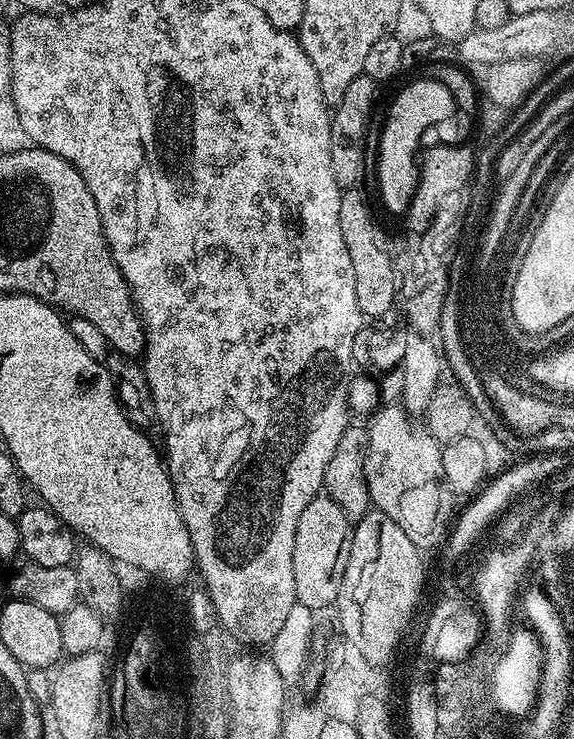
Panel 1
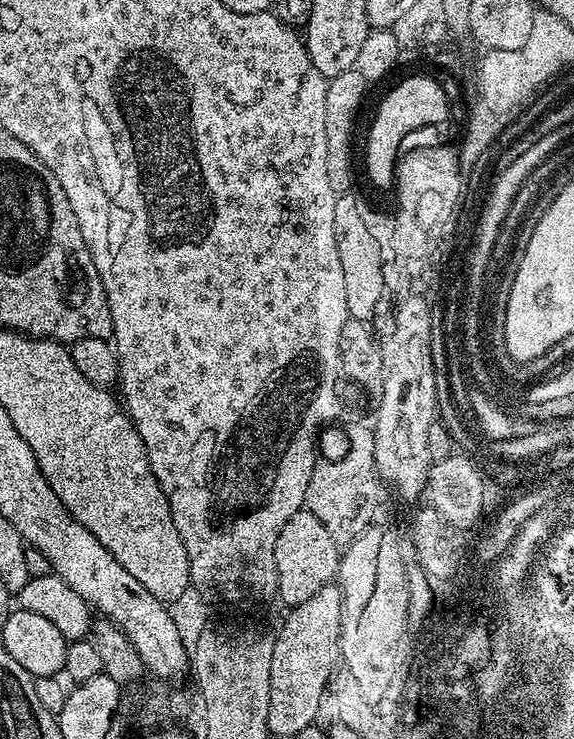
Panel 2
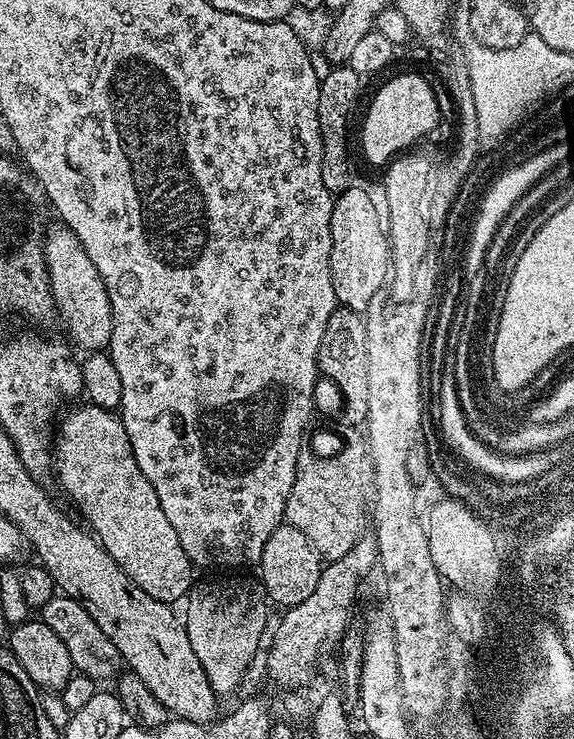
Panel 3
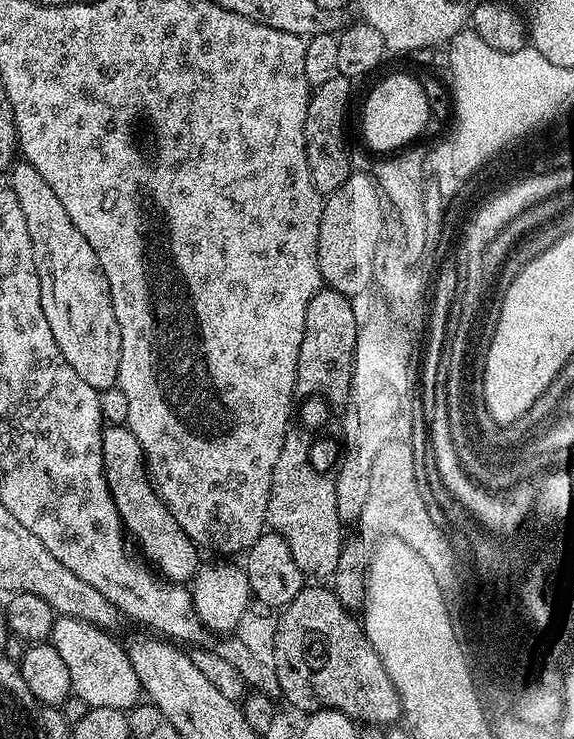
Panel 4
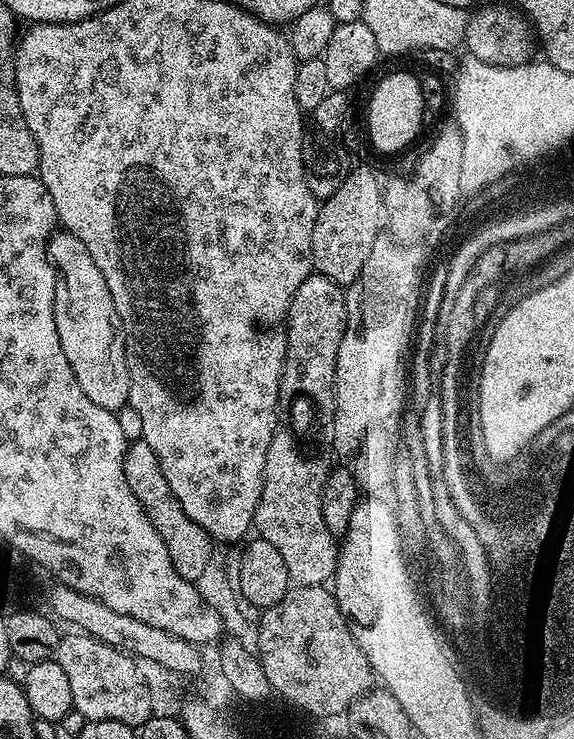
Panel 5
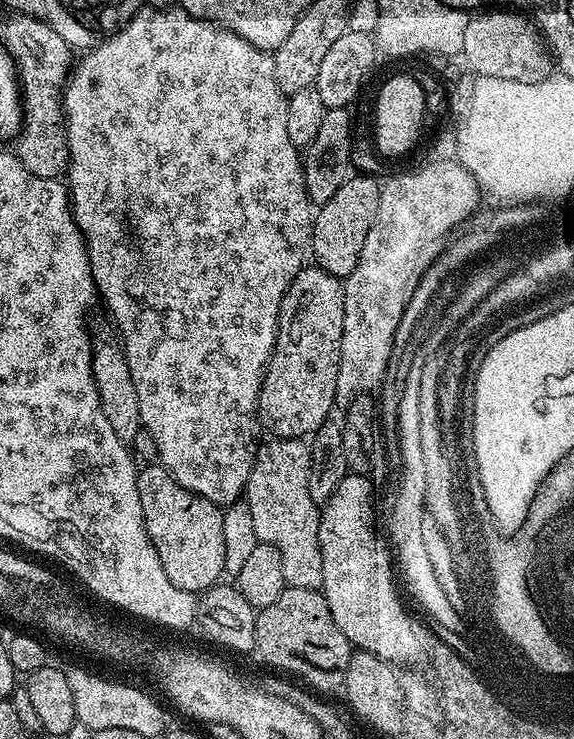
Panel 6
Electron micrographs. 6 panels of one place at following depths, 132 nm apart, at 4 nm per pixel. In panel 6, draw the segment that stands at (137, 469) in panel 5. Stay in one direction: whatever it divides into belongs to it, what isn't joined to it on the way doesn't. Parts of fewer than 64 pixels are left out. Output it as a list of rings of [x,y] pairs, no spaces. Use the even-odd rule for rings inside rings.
[[[148,462],[137,471],[138,498],[142,498],[142,518],[146,534],[166,570],[166,578],[178,586],[178,590],[204,594],[225,575],[226,542],[222,535],[224,514],[221,505],[210,502],[190,490],[186,490],[159,462]]]

